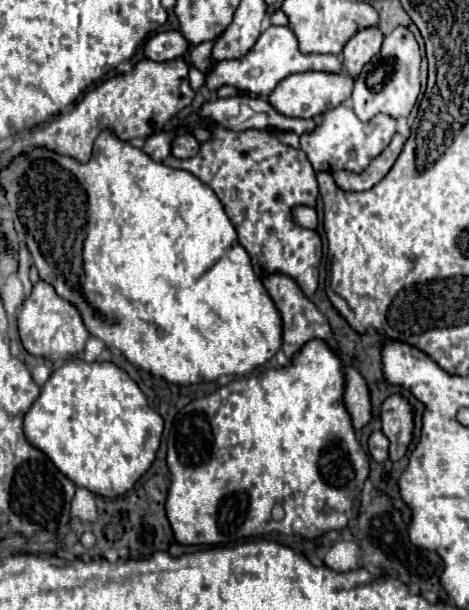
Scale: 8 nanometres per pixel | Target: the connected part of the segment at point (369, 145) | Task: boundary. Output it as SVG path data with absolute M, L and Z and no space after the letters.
M342 103L324 113L324 123L312 133L300 137L300 149L306 153L314 171L354 171L360 173L368 167L370 159L380 155L396 133L396 121L388 115L376 115L370 123L362 123L348 103Z

